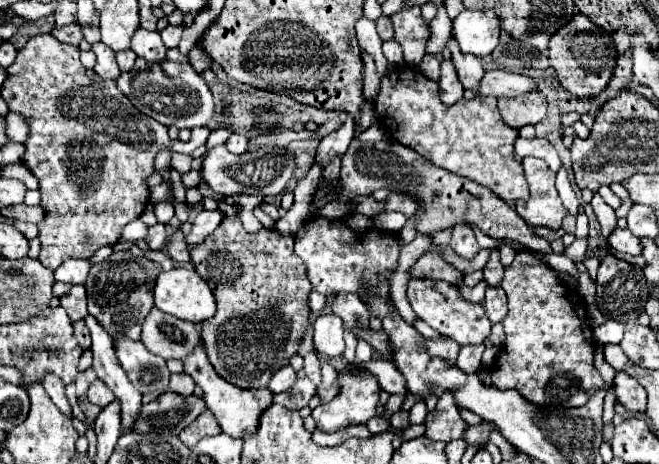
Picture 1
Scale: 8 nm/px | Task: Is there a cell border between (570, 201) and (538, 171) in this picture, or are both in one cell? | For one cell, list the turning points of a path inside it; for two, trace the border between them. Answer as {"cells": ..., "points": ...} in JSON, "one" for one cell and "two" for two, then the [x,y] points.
{"cells":"two","points":[[555,172],[555,186],[557,187],[557,192],[559,193],[560,199],[562,200],[564,207],[566,207],[566,209],[569,211],[569,214]]}

